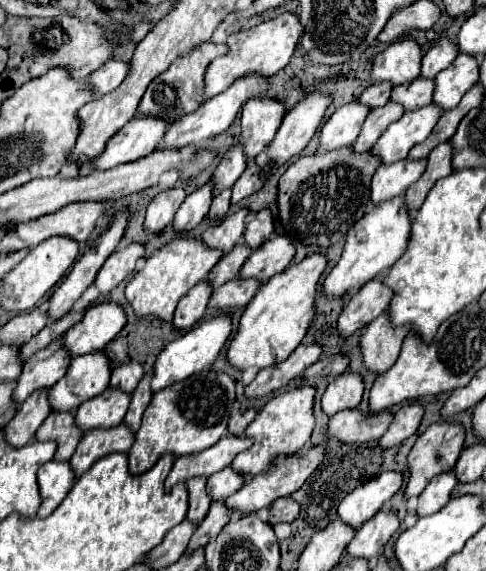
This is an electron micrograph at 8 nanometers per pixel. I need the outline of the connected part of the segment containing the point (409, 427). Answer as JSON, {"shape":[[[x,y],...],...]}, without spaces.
{"shape":[[[418,403],[412,405],[402,405],[402,409],[394,415],[394,421],[390,425],[390,429],[384,433],[384,437],[380,439],[380,447],[382,451],[386,451],[388,447],[398,447],[402,445],[410,435],[414,435],[418,431],[420,419],[422,419],[424,407]]]}

